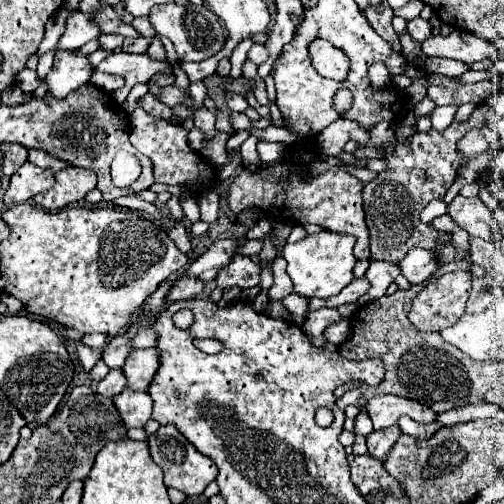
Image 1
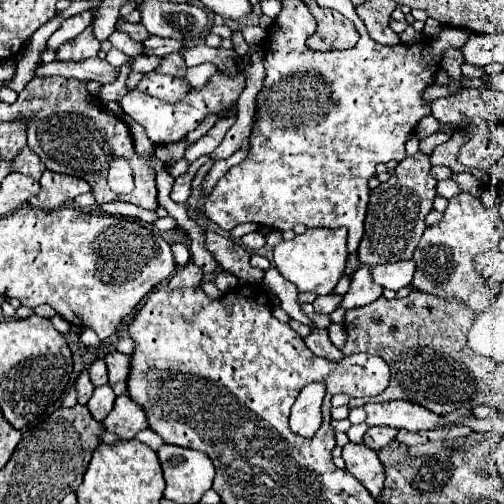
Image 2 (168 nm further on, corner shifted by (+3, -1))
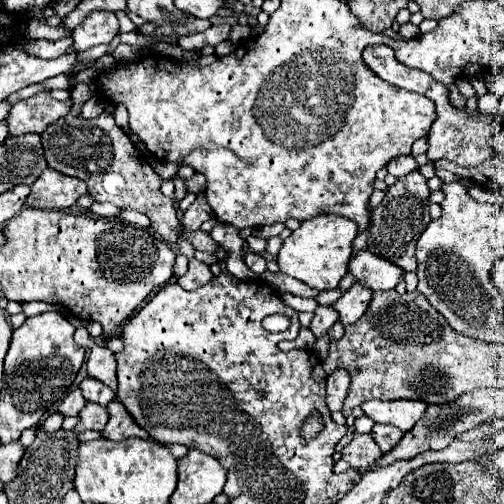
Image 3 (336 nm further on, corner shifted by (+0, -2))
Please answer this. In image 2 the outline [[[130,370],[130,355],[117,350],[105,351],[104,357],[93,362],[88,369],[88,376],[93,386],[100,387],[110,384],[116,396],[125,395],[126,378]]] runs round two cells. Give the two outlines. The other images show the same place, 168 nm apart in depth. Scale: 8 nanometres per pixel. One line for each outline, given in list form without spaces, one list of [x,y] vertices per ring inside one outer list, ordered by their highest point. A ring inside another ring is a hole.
[[[107,350],[102,361],[105,361],[110,389],[113,389],[116,396],[125,395],[126,378],[130,370],[130,355],[117,350]]]
[[[101,357],[95,360],[91,367],[89,367],[88,376],[95,387],[108,384],[105,361],[102,361]]]

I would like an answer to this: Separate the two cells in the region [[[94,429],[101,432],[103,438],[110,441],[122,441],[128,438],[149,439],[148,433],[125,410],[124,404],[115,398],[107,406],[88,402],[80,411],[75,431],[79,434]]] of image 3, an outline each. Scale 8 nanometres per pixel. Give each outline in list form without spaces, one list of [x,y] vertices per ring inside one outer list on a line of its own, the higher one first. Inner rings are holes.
[[[115,398],[107,405],[109,413],[108,423],[103,431],[103,438],[110,441],[122,441],[128,438],[149,439],[148,433],[142,429],[136,420],[130,416],[128,410],[125,410],[124,404]]]
[[[88,402],[84,409],[80,411],[75,431],[79,434],[90,429],[101,432],[106,423],[108,423],[108,419],[109,413],[107,411],[107,406],[101,406],[99,403]]]

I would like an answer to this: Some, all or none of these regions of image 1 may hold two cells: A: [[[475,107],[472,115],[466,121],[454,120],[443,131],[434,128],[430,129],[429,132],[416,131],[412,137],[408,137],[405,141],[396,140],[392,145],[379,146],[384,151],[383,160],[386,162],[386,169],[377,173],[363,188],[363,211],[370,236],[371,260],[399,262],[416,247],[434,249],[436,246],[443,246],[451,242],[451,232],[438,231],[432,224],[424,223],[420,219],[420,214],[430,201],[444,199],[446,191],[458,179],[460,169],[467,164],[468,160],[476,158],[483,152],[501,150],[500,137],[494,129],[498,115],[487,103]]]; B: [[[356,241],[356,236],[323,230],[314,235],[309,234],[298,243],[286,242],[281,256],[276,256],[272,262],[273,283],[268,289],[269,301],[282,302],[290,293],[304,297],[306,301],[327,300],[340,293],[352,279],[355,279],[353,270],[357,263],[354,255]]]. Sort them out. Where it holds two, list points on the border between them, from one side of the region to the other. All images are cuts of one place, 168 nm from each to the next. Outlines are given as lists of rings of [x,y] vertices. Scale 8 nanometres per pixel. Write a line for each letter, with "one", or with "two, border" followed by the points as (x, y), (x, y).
A: two, border (493, 127), (471, 129), (458, 142), (458, 147), (467, 160)
B: two, border (280, 256), (287, 262), (285, 272), (291, 280), (293, 292)

